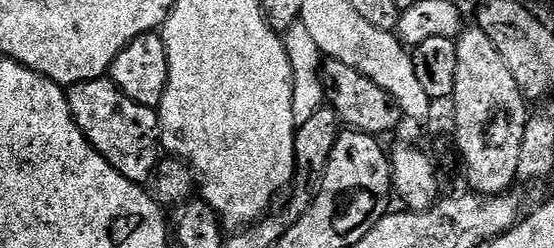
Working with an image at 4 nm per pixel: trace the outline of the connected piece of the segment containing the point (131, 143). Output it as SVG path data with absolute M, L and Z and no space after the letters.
M106 78L91 82L81 82L69 87L70 111L80 132L92 144L120 176L139 184L155 177L160 163L160 135L158 132L158 112L153 106L141 106L136 100L128 100L124 92L114 87Z

